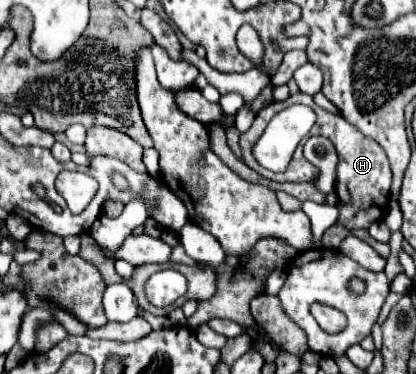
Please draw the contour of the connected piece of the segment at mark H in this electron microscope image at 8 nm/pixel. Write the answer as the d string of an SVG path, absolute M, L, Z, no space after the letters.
M306 93L290 95L286 101L268 105L266 109L260 111L260 115L256 115L252 127L250 127L246 133L242 133L242 137L240 137L240 147L242 147L244 163L246 163L248 167L252 167L254 171L258 171L262 177L272 179L272 181L294 181L294 183L296 183L296 181L310 181L312 177L318 175L318 169L316 169L314 165L292 165L292 163L302 163L302 161L304 161L304 157L302 157L302 145L298 145L298 149L294 151L294 157L292 157L288 169L282 171L282 173L274 173L274 171L268 171L268 169L260 167L258 161L254 159L254 155L252 155L252 147L254 147L254 143L260 139L260 135L264 133L268 121L270 121L278 111L282 111L282 109L286 109L286 107L290 107L290 105L296 105L296 103L306 103L306 105L310 105L310 107L316 111L318 119L316 119L316 125L312 127L310 133L312 133L312 135L324 135L324 137L328 137L328 139L334 143L334 147L336 147L336 151L338 151L338 155L340 155L340 163L338 163L338 169L336 169L336 171L338 171L336 193L338 193L338 197L340 197L340 221L338 221L338 223L342 223L342 225L346 225L346 227L350 227L350 229L358 229L358 227L364 227L364 229L366 229L370 223L380 221L380 219L386 215L386 209L388 209L390 183L392 183L392 171L390 171L390 163L388 163L388 157L386 157L384 149L382 149L376 141L364 137L364 135L362 135L354 125L350 125L342 115L334 115L334 113L318 107L318 105L314 103L314 99L312 99L310 95L306 95Z

